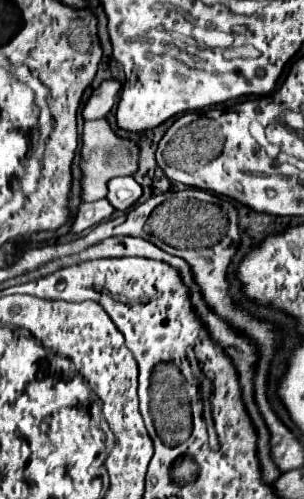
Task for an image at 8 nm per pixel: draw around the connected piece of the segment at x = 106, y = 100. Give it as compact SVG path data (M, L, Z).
M103 81L91 93L91 97L87 99L87 103L85 103L83 111L81 111L83 119L85 121L89 121L89 119L93 119L93 121L95 119L103 119L111 111L111 107L115 105L115 97L117 97L119 89L121 89L119 81Z

